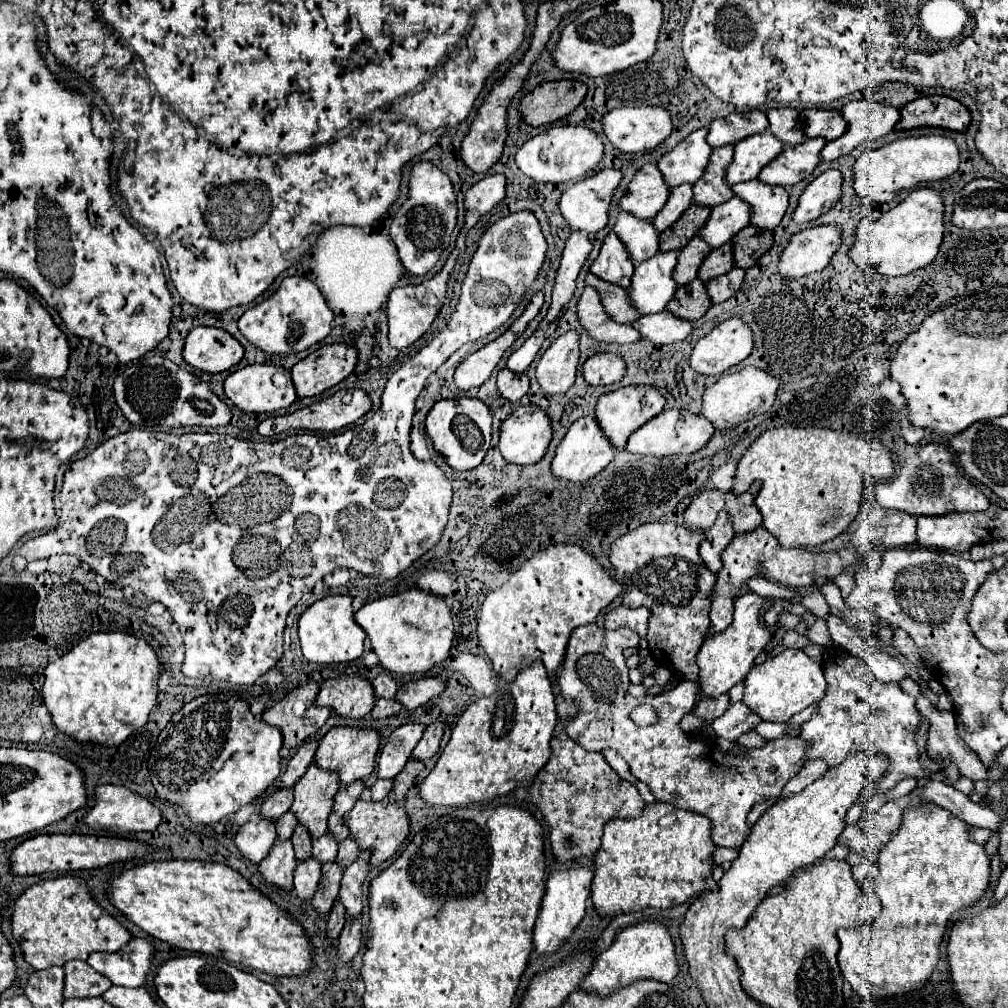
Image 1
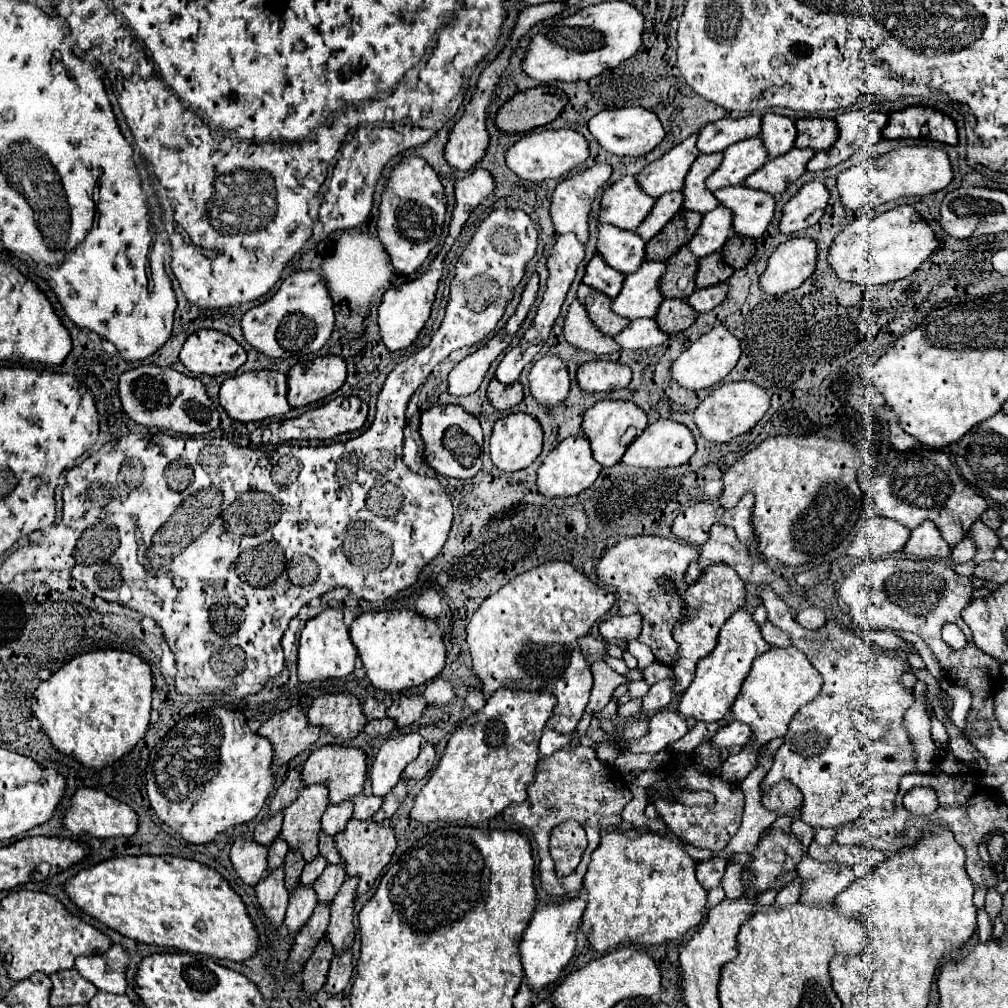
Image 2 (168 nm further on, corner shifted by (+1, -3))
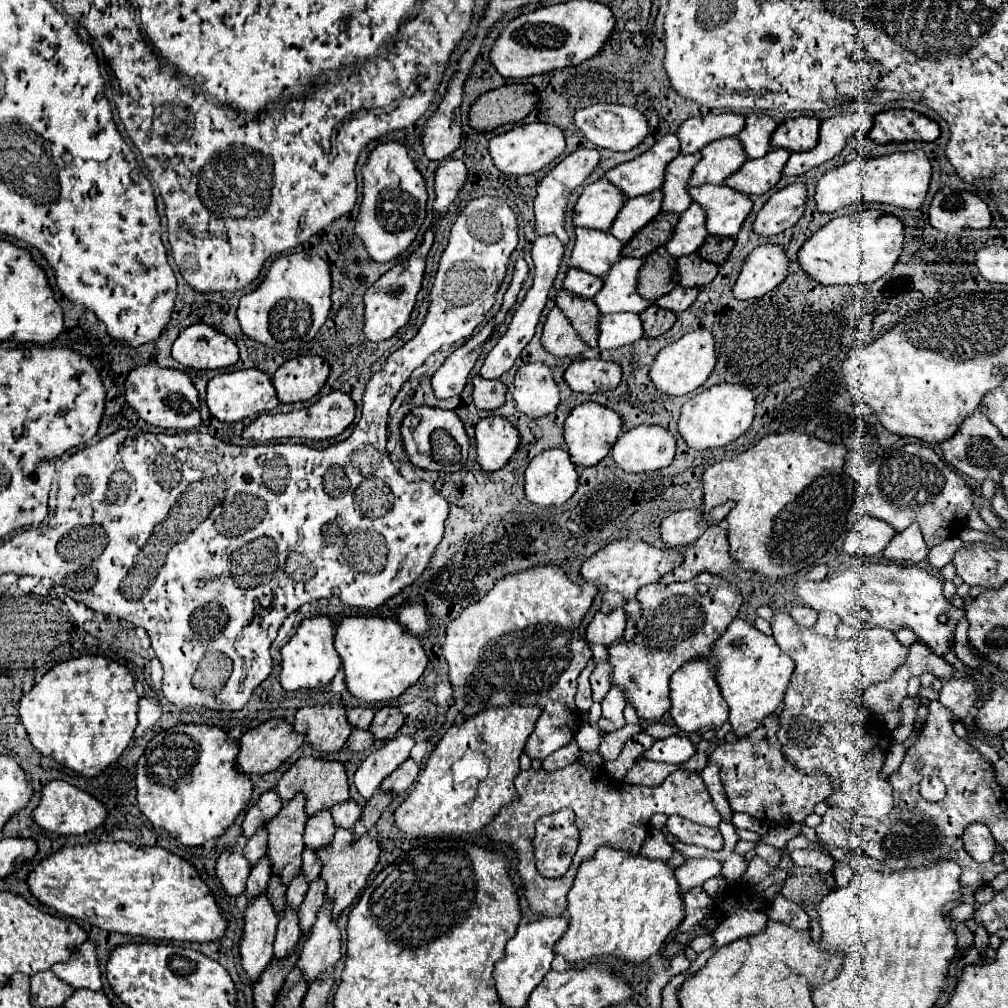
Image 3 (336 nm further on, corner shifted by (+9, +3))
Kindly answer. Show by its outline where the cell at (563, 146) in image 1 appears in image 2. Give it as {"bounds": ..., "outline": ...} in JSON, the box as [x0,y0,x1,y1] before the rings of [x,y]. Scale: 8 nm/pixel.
{"bounds":[505,130,589,182],"outline":[[[543,130],[543,132],[525,134],[519,142],[515,142],[505,152],[505,162],[509,170],[515,172],[519,178],[531,180],[531,182],[539,182],[547,178],[561,178],[575,166],[583,164],[587,158],[589,158],[587,140],[575,130]]]}

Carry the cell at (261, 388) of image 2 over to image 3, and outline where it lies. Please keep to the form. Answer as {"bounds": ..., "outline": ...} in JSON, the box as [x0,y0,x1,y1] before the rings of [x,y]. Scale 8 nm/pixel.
{"bounds":[205,368,279,422],"outline":[[[247,368],[247,370],[235,370],[235,372],[223,372],[217,374],[215,378],[209,380],[207,384],[207,396],[205,402],[209,406],[209,412],[221,420],[221,422],[237,422],[243,418],[249,418],[253,414],[261,412],[271,412],[279,400],[271,382],[271,376],[257,370],[257,368]]]}

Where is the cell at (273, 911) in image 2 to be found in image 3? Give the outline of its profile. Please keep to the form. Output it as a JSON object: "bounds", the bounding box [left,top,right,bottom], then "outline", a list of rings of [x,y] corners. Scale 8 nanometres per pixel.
{"bounds":[239,892,279,982],"outline":[[[261,892],[259,896],[255,896],[247,904],[247,910],[245,910],[243,918],[245,918],[245,934],[243,934],[241,948],[239,948],[239,952],[241,952],[241,966],[249,974],[249,980],[255,982],[261,976],[261,972],[267,968],[267,964],[273,960],[273,938],[275,938],[277,922],[279,922],[271,902],[267,900],[267,892]]]}

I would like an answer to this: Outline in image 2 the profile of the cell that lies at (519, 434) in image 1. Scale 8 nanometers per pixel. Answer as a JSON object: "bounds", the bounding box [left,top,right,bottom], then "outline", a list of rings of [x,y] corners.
{"bounds":[491,412,543,472],"outline":[[[523,412],[495,422],[491,434],[491,460],[503,472],[527,468],[541,452],[543,430],[539,422]]]}

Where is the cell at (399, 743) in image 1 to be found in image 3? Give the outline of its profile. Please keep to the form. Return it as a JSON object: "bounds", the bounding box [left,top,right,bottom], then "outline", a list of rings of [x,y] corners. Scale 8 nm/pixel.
{"bounds":[355,736,415,800],"outline":[[[395,736],[387,742],[383,742],[381,746],[377,746],[377,750],[373,750],[359,766],[359,770],[355,772],[355,786],[359,790],[359,794],[369,800],[375,790],[379,788],[379,784],[399,766],[403,764],[403,760],[409,758],[409,752],[413,748],[415,740],[411,736]]]}

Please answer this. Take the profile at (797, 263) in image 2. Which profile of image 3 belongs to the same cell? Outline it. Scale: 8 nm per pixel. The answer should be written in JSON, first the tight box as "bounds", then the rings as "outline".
{"bounds":[733,244,789,298],"outline":[[[763,244],[755,248],[743,268],[741,274],[733,286],[735,298],[761,298],[763,294],[777,288],[783,278],[787,278],[789,258],[779,244]]]}

